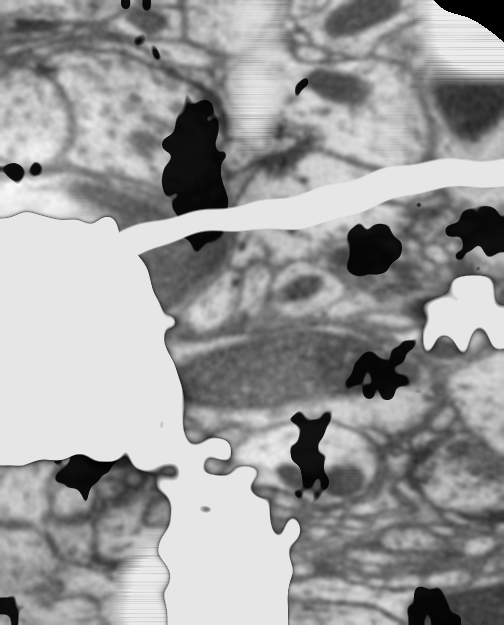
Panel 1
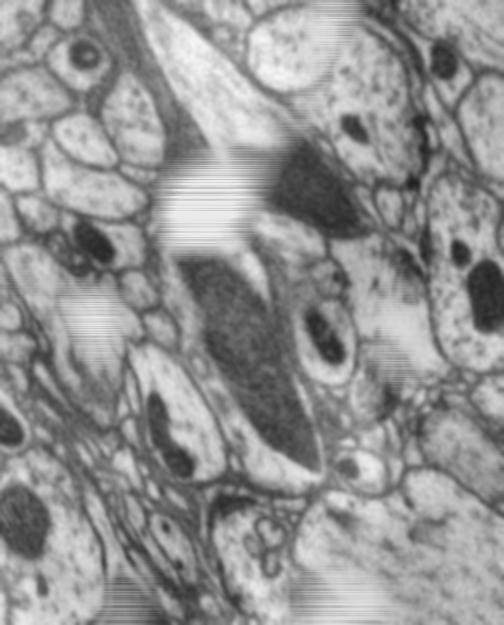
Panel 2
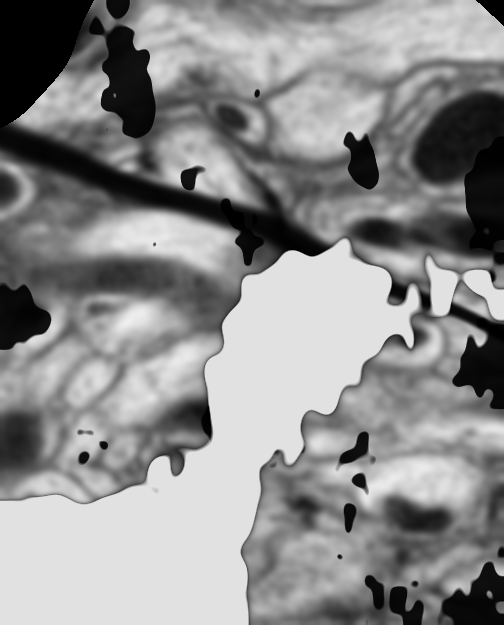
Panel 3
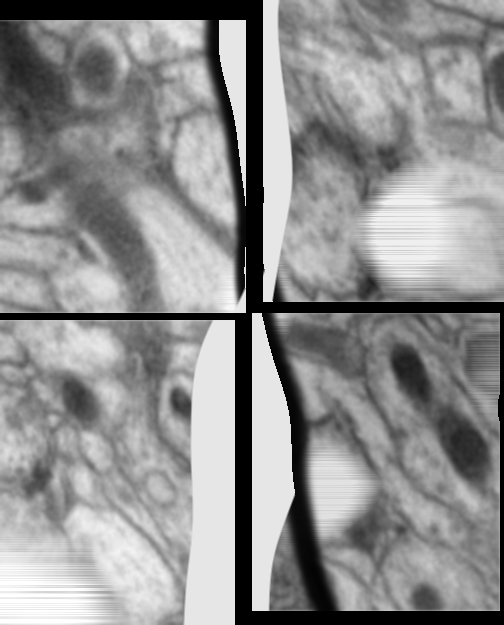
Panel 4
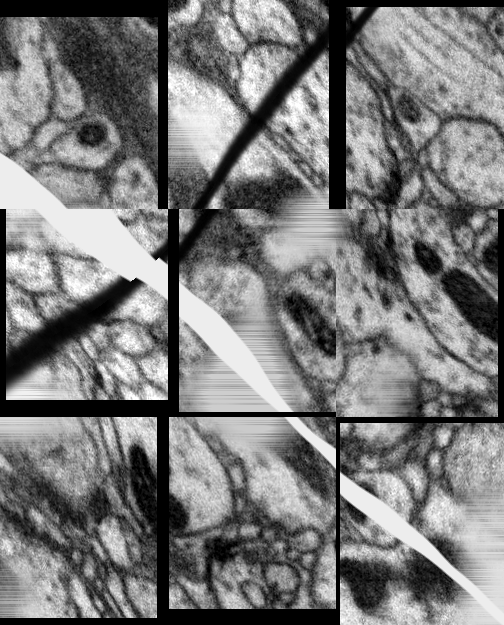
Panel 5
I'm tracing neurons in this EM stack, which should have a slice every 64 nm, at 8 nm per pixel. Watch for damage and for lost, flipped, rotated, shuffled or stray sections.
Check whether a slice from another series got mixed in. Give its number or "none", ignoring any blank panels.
none

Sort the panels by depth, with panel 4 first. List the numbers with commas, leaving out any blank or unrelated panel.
4, 3, 5, 2, 1

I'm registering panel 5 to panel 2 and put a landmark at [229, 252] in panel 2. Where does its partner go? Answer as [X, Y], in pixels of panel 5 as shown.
[233, 282]

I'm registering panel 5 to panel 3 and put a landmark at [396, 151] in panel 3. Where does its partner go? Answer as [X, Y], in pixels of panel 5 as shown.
[484, 228]

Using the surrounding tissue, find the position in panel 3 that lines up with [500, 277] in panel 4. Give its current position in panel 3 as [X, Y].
[382, 91]

